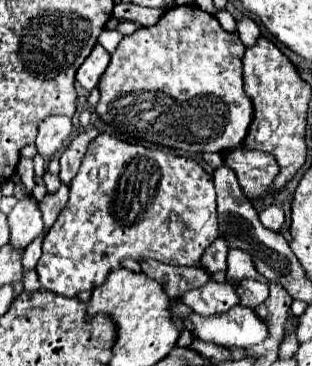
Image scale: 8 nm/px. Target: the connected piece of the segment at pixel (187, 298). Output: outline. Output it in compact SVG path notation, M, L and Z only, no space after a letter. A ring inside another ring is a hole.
M210 279L202 287L184 293L182 303L186 303L198 315L226 313L230 311L230 307L240 303L240 297L236 293L238 283L240 281L228 281L228 279L224 283L218 283Z

